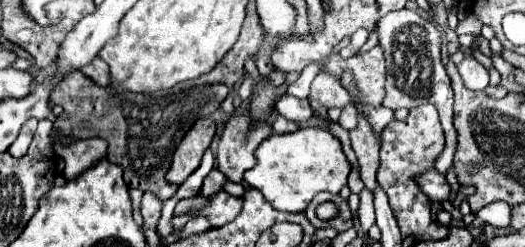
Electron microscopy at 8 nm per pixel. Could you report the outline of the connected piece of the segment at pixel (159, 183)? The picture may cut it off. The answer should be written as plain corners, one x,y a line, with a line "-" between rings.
81,71
69,73
63,81
59,81
49,97
49,103
61,105
65,111
57,117
55,121
55,129
53,129
53,143
59,139
61,143
67,139
89,139
89,137
105,137
109,143
109,151
107,151
107,159
115,165
121,163
123,167
123,177
127,181
129,187
133,189
141,189
155,193
161,201
171,199
177,193
177,185
169,185
165,181
165,173
169,169
173,151
177,149
177,145
181,143
183,135
193,127
193,123
199,117
209,117
215,109
221,107
221,103
227,99
229,95
229,87
223,83
217,85
197,85
179,93
169,93
163,95
161,99
157,95
143,95
143,93
113,93
109,89
97,87
89,77
85,77

